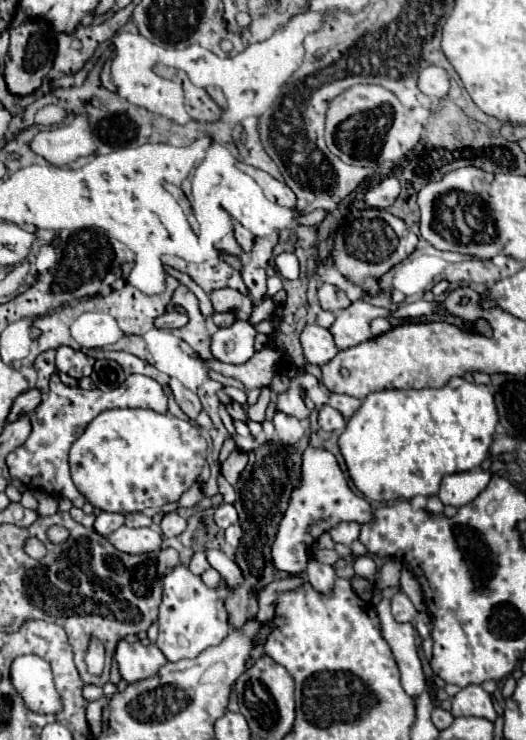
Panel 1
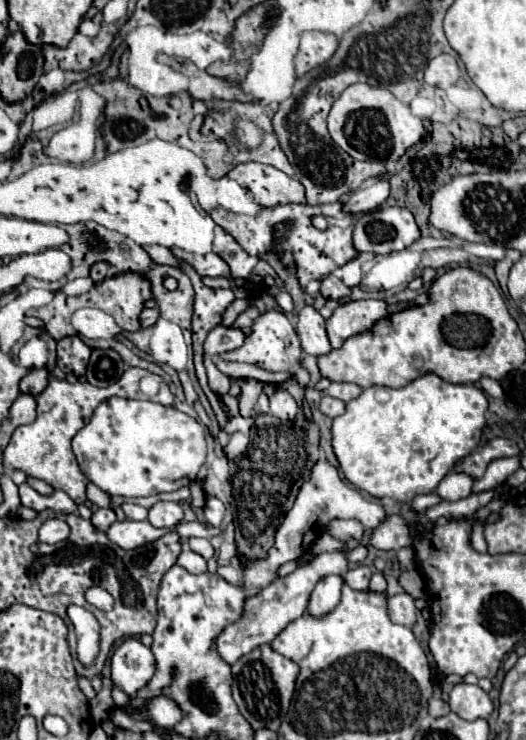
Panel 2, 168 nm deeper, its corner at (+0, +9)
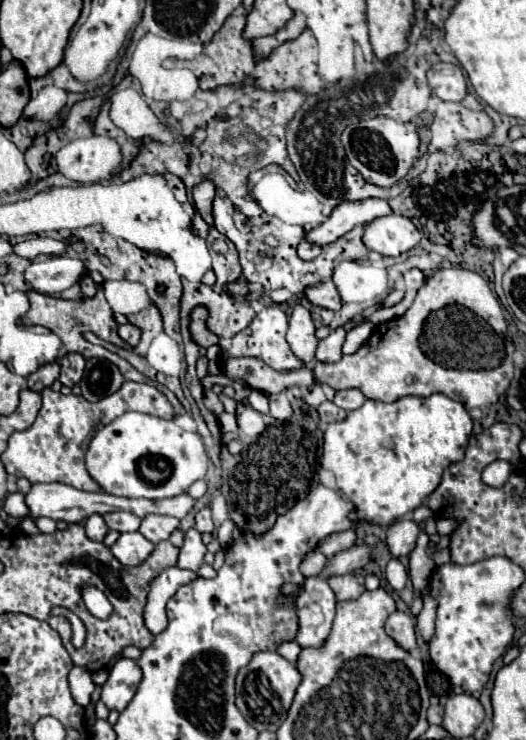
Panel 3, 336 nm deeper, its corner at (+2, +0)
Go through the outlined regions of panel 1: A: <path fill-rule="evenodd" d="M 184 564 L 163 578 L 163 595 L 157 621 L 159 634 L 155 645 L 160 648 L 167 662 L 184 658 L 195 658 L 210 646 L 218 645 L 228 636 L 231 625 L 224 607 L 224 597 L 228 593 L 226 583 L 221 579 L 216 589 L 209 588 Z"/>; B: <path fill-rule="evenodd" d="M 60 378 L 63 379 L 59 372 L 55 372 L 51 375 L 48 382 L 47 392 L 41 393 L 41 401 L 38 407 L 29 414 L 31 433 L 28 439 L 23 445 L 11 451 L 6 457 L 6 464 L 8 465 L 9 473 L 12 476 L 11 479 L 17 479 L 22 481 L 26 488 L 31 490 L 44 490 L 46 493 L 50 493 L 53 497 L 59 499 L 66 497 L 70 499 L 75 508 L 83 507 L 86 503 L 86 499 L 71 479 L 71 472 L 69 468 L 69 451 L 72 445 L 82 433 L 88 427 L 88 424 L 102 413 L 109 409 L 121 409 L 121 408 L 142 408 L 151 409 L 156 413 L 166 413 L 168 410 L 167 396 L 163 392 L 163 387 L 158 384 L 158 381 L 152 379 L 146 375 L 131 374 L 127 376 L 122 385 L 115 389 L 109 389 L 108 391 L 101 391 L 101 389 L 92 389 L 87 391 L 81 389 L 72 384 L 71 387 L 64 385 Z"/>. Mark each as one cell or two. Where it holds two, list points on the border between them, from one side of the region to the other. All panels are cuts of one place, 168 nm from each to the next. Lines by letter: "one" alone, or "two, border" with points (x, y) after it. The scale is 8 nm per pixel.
A: one
B: one

